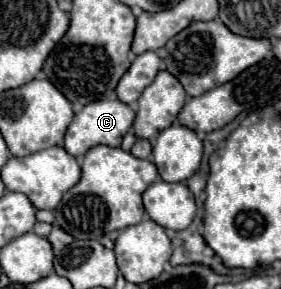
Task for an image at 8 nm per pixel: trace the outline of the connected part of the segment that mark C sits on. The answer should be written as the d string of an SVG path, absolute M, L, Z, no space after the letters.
M115 100L115 102L95 102L95 104L89 104L89 106L83 108L83 112L75 114L73 122L69 124L67 134L65 134L65 150L71 156L81 158L89 148L93 148L97 144L121 146L121 140L129 132L133 120L135 120L135 112L127 104L123 104L119 100Z

